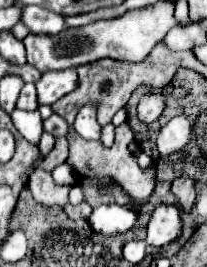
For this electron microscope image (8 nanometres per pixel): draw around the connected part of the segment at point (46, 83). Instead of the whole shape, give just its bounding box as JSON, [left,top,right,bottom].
[35,69,79,105]

